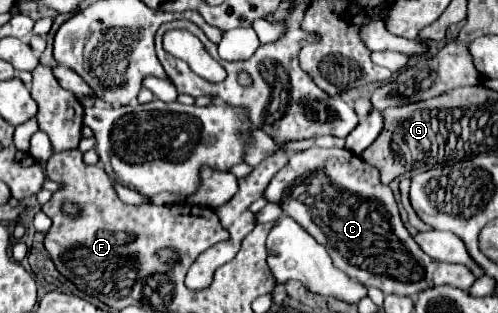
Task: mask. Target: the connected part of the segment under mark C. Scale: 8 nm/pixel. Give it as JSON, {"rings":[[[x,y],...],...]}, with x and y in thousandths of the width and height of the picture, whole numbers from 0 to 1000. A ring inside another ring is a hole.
{"rings":[[[624,470],[608,489],[592,489],[580,502],[580,521],[572,540],[564,540],[532,604],[528,629],[540,649],[556,649],[572,687],[580,687],[588,706],[596,706],[637,776],[645,776],[661,821],[669,827],[673,853],[697,872],[701,885],[717,891],[733,917],[757,917],[773,942],[813,942],[829,949],[861,917],[882,917],[882,911],[910,911],[926,917],[938,930],[954,885],[950,872],[930,853],[930,847],[910,847],[910,840],[878,840],[873,827],[861,827],[829,757],[817,744],[805,693],[797,649],[789,636],[789,617],[777,591],[761,578],[761,546],[757,534],[733,521],[717,495],[709,495],[697,476],[645,476],[645,470]]]}

